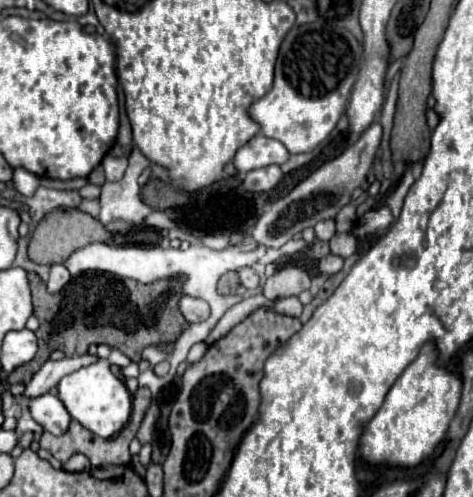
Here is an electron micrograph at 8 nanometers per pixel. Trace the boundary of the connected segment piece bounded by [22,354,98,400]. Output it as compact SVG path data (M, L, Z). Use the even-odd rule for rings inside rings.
M78 356L78 358L68 358L68 360L62 360L62 362L56 362L56 360L48 360L36 374L34 378L26 384L26 390L24 390L24 400L34 400L46 392L50 392L62 376L78 370L80 366L86 366L86 364L92 364L96 362L98 358L96 356Z

